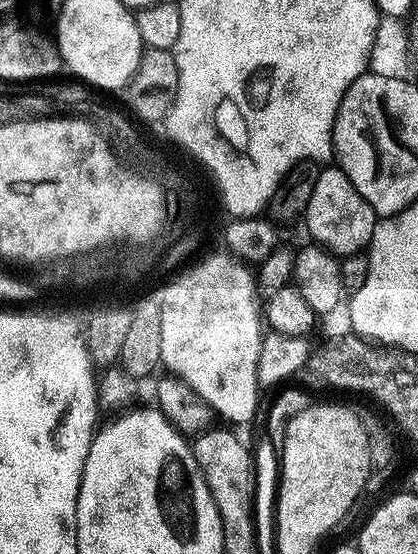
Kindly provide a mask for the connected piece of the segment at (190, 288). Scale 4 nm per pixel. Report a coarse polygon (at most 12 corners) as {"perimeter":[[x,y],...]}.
{"perimeter":[[207,256],[158,301],[161,364],[256,419],[261,308],[244,261]]}

